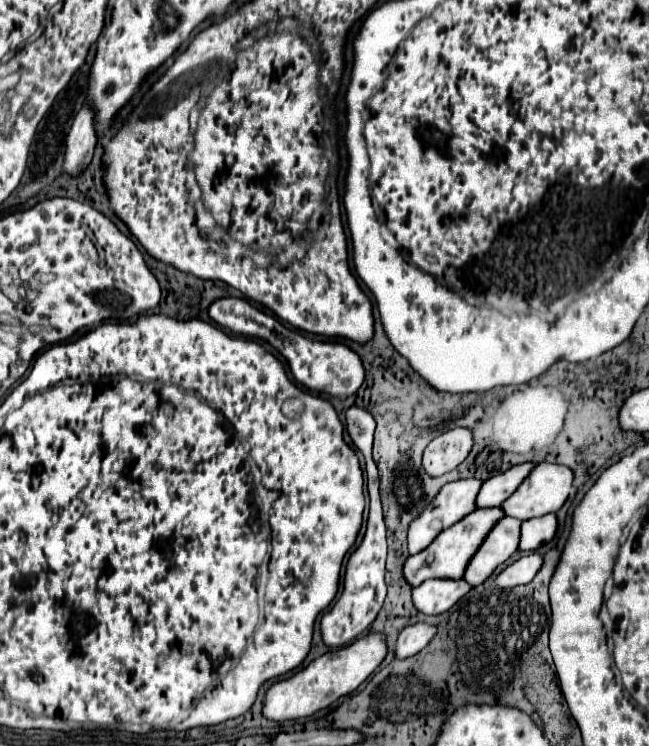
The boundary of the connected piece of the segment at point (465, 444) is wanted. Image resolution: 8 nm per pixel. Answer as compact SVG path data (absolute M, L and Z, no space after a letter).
M453 428L429 442L423 454L423 470L429 476L441 476L455 470L471 452L473 438L467 428Z

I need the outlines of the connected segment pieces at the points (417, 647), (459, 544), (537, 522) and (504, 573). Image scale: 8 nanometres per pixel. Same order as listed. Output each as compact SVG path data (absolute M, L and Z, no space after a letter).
M415 624L403 628L395 644L395 658L403 660L421 652L429 644L433 634L435 634L435 626L427 626L427 624Z
M491 508L491 510L475 510L471 514L467 514L465 518L461 518L455 526L443 530L423 552L409 556L403 564L403 578L409 586L419 586L421 582L429 580L429 578L451 578L451 580L459 580L463 576L463 570L467 566L467 562L471 560L471 554L475 554L475 550L479 548L479 542L483 542L483 536L487 536L487 532L491 530L491 526L503 518L501 508Z
M555 514L539 516L525 520L521 524L521 540L519 540L519 550L521 552L531 552L543 544L547 544L557 530L557 518Z
M527 554L519 560L515 560L513 564L509 564L507 568L503 568L499 572L499 576L495 578L495 586L497 588L515 588L521 584L529 584L533 580L533 576L537 574L537 570L541 568L541 554Z

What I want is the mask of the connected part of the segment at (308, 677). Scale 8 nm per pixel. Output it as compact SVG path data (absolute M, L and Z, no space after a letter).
M369 634L359 640L355 640L349 646L329 650L327 654L313 660L307 668L301 668L291 678L283 678L267 688L261 716L273 722L285 722L285 720L297 720L307 718L333 702L337 702L341 696L347 696L353 692L385 658L387 644L385 636L381 634Z

